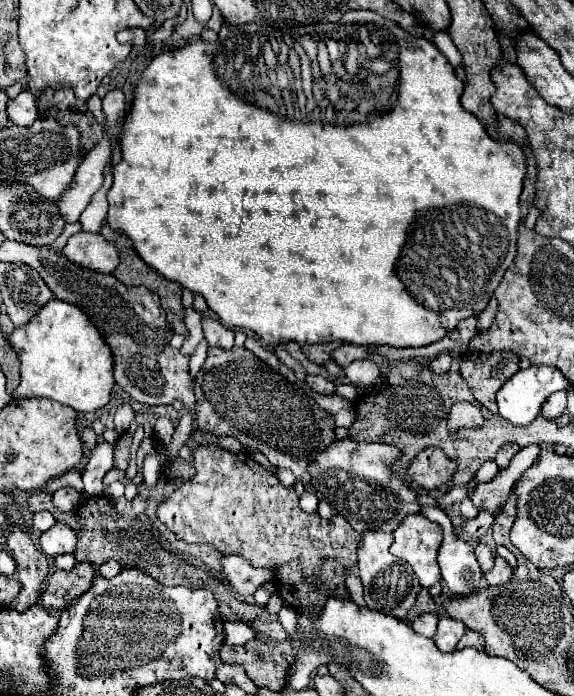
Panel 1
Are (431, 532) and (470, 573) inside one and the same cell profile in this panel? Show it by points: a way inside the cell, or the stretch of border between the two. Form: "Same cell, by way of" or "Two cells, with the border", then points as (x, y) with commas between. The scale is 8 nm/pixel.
Two cells, with the border (420, 513), (442, 526), (444, 539), (437, 555), (442, 581)

